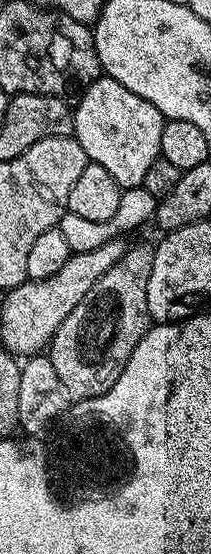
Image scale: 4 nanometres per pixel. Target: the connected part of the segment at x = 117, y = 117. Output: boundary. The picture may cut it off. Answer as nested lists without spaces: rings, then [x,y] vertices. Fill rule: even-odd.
[[[107,75],[83,86],[80,95],[80,102],[72,109],[72,122],[76,128],[76,142],[82,151],[86,151],[89,162],[106,167],[121,190],[141,188],[150,163],[160,157],[162,127],[166,118],[154,103],[146,103],[142,95],[134,95],[134,91],[122,87],[122,83]]]

